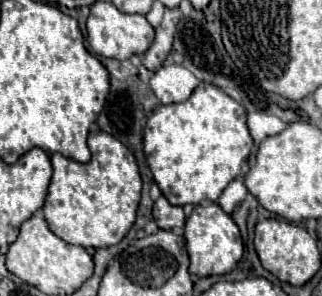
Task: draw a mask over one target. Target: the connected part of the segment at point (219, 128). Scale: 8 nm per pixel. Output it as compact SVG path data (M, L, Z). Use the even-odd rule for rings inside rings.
M200 82L194 90L194 102L186 100L180 104L158 106L144 128L144 154L152 170L154 182L174 206L200 204L202 200L216 200L222 190L240 174L244 160L252 152L252 136L246 126L246 110L234 98L224 94L220 88Z

